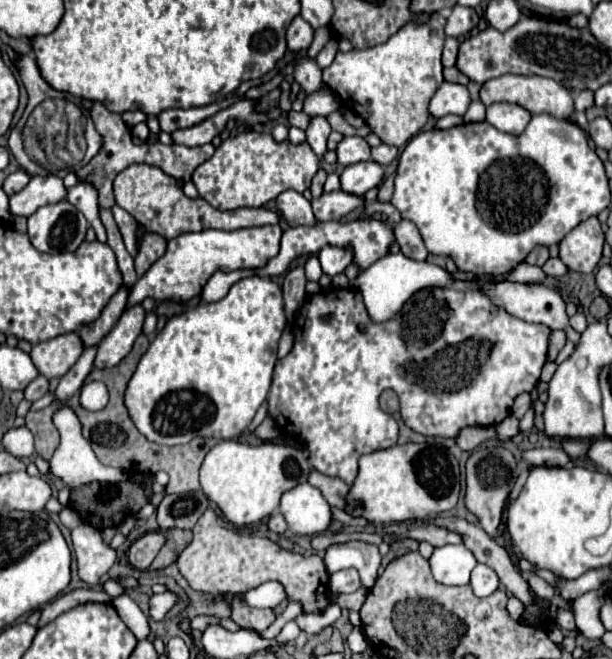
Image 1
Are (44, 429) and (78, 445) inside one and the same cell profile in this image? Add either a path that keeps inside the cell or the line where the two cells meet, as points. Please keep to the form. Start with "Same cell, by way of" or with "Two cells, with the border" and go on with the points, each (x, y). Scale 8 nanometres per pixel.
Two cells, with the border (49, 462), (60, 444), (60, 434), (53, 423), (53, 416), (60, 408), (60, 405)

